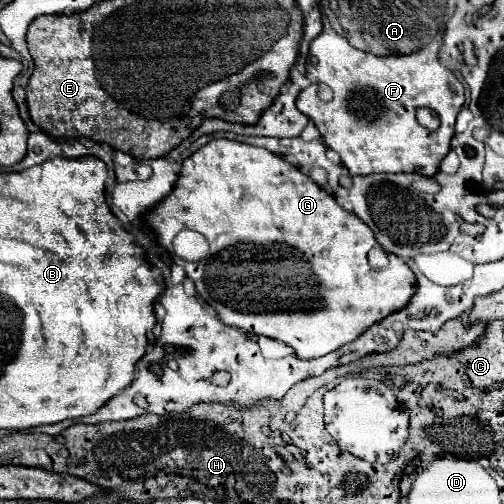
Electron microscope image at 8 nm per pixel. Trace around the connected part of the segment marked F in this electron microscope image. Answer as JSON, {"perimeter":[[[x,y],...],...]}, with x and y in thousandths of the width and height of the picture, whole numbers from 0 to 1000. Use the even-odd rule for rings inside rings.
{"perimeter":[[[651,40],[639,44],[639,63],[615,83],[615,107],[631,115],[631,127],[607,131],[607,151],[619,159],[611,175],[603,175],[587,198],[587,210],[623,238],[635,270],[651,294],[671,302],[679,325],[694,337],[698,349],[710,345],[742,345],[742,341],[829,341],[837,349],[861,349],[873,337],[877,313],[893,302],[893,278],[901,270],[905,226],[921,206],[921,171],[901,151],[897,139],[881,135],[869,119],[869,103],[877,91],[877,67],[865,67],[857,83],[841,83],[837,99],[798,111],[746,111],[734,103],[706,99],[690,87],[690,79],[667,67]],[[631,167],[647,167],[659,175],[663,194],[643,202],[631,194]],[[829,214],[861,218],[877,246],[873,258],[849,258],[825,238]]]}

